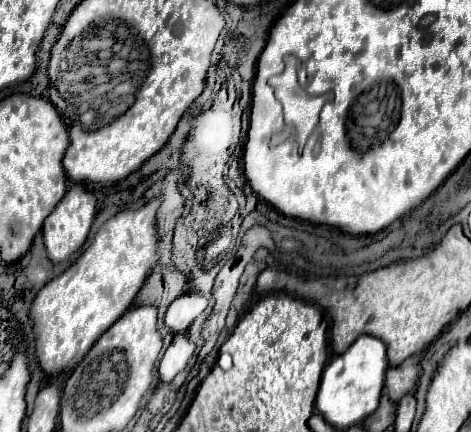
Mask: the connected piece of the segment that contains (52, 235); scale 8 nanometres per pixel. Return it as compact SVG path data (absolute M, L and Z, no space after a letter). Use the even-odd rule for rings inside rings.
M78 184L70 186L70 190L60 200L60 204L54 208L54 212L46 218L44 228L42 228L48 258L52 262L64 262L74 252L78 252L82 248L82 244L86 242L86 238L88 238L88 232L90 232L90 226L94 222L94 216L96 216L96 196L92 192L88 192L88 190L84 190Z

